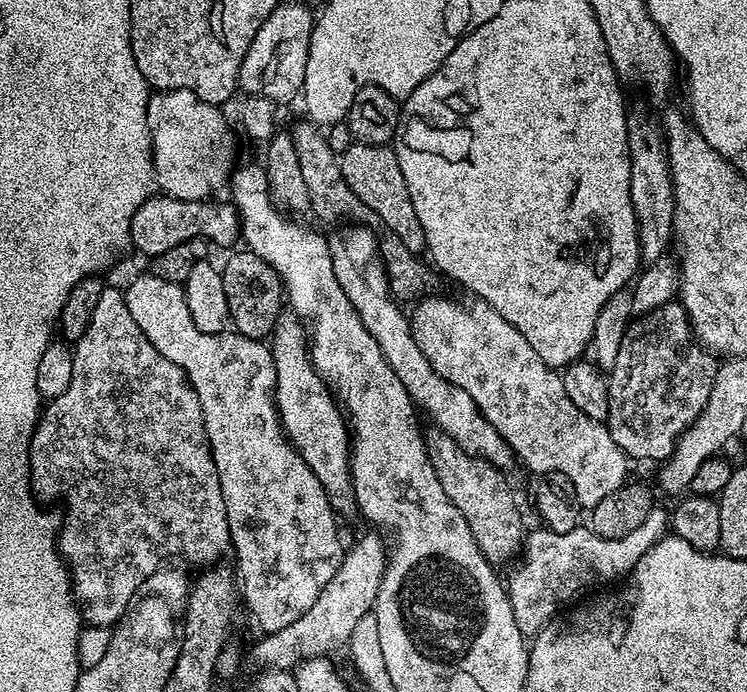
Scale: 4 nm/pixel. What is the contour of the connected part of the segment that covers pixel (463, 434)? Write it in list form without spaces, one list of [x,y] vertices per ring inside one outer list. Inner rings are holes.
[[[340,226],[335,229],[333,236],[327,237],[328,249],[334,262],[334,278],[338,278],[338,286],[346,298],[350,298],[350,306],[358,310],[358,318],[374,337],[374,342],[382,350],[386,362],[390,362],[390,370],[398,374],[398,382],[406,386],[412,403],[421,413],[428,412],[435,427],[441,432],[450,434],[462,450],[471,456],[480,456],[489,460],[493,466],[508,470],[514,464],[514,457],[508,448],[508,443],[490,426],[490,422],[480,413],[480,407],[462,390],[442,378],[430,366],[426,354],[414,342],[412,321],[407,311],[403,312],[401,305],[393,299],[388,289],[388,279],[384,273],[384,262],[380,258],[380,247],[376,245],[376,236],[370,229],[363,226]],[[337,231],[337,232],[336,232]],[[400,307],[400,308],[399,308]]]

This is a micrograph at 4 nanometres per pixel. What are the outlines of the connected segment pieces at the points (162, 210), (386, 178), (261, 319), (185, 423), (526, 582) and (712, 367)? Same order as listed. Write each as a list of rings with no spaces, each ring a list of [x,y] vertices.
[[[154,194],[142,204],[131,220],[131,238],[134,248],[151,258],[170,250],[173,246],[205,239],[215,247],[230,246],[242,234],[242,221],[234,204],[212,204],[213,201],[180,200],[163,194]]]
[[[349,143],[346,151],[339,153],[340,165],[342,166],[342,178],[346,178],[346,186],[358,194],[378,218],[398,238],[402,238],[406,248],[411,252],[420,254],[426,248],[426,234],[422,230],[422,222],[418,222],[418,214],[414,211],[414,202],[410,202],[410,190],[406,186],[406,178],[402,178],[402,166],[398,166],[395,147],[379,144],[370,146],[369,144]]]
[[[241,250],[229,258],[220,268],[222,287],[226,290],[226,306],[231,327],[251,340],[267,341],[276,323],[280,321],[282,309],[286,304],[284,282],[280,275],[258,254]]]
[[[105,287],[102,298],[98,298],[98,306],[94,306],[94,318],[90,318],[86,330],[80,335],[80,339],[75,341],[72,357],[74,375],[70,378],[70,386],[66,386],[66,394],[47,401],[40,423],[36,426],[36,433],[32,436],[32,445],[28,451],[31,460],[32,490],[41,501],[64,499],[68,513],[63,513],[60,526],[60,556],[72,573],[72,590],[77,604],[80,605],[83,619],[89,625],[108,628],[119,622],[127,604],[144,580],[150,578],[165,562],[171,561],[171,556],[185,556],[190,563],[202,564],[201,566],[212,566],[223,561],[223,556],[229,555],[232,547],[230,522],[226,518],[226,502],[222,498],[222,486],[218,482],[218,470],[214,466],[212,447],[206,434],[198,394],[192,389],[186,373],[174,366],[170,358],[162,358],[162,354],[154,350],[150,338],[142,334],[138,322],[134,322],[134,318],[130,316],[123,291],[119,287]]]
[[[654,506],[646,522],[642,522],[638,530],[630,530],[626,538],[602,538],[588,526],[577,526],[566,534],[547,530],[529,531],[522,545],[520,565],[506,580],[508,601],[520,633],[525,638],[535,637],[561,609],[579,601],[587,588],[595,584],[608,584],[619,576],[627,577],[642,554],[646,554],[646,550],[650,550],[650,546],[657,544],[660,537],[665,535],[669,524],[669,513],[663,512],[660,506]]]
[[[679,302],[663,304],[645,316],[635,317],[626,330],[614,366],[607,373],[610,410],[606,423],[608,432],[625,456],[633,461],[667,460],[681,434],[696,421],[698,414],[702,414],[714,386],[717,367],[717,357],[693,336],[686,310]]]

